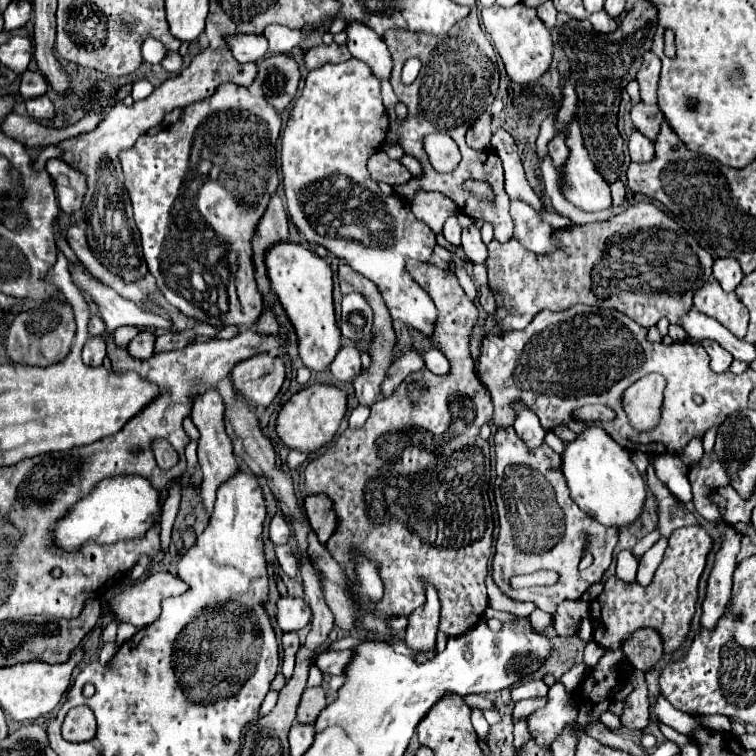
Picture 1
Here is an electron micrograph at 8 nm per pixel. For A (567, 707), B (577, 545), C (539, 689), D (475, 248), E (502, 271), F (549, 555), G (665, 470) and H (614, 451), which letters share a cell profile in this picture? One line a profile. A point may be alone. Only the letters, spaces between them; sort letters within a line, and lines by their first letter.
A
B F
C
D
E
G
H

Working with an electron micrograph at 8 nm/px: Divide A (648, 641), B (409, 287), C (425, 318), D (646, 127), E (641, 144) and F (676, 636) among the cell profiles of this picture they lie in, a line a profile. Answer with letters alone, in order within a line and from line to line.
A
B C
D
E
F

